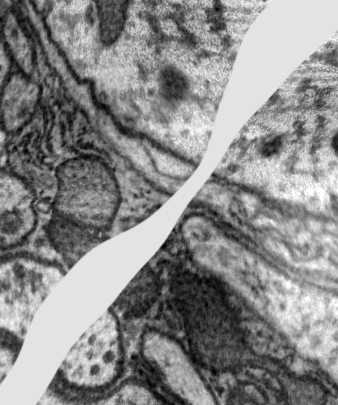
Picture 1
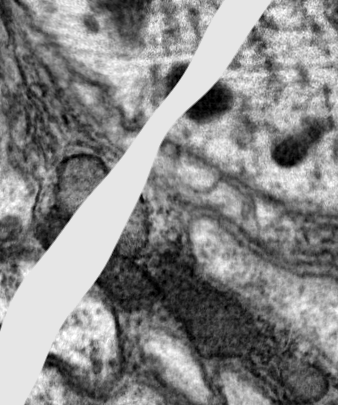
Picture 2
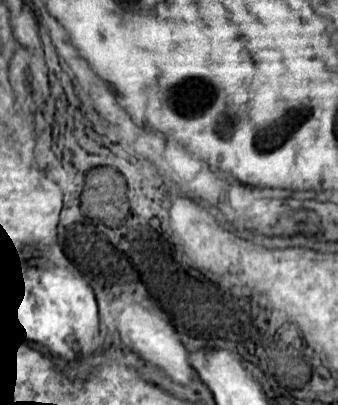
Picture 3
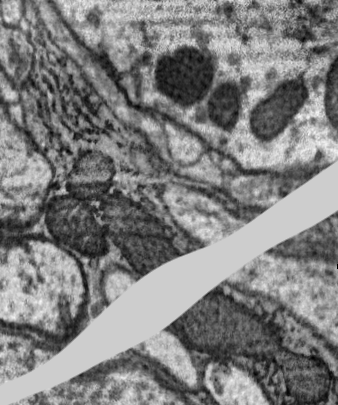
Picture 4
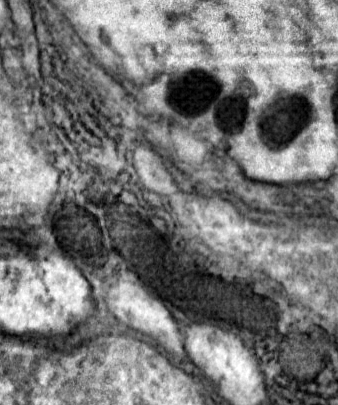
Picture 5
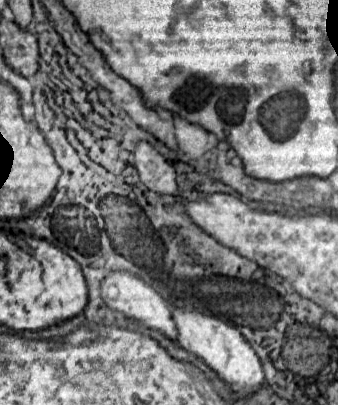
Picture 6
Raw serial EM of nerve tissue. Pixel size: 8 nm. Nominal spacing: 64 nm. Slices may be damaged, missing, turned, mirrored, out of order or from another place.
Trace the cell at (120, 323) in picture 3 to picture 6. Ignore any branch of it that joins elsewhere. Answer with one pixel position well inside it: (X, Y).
(123, 291)

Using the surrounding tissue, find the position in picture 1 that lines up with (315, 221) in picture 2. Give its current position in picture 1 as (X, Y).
(300, 209)

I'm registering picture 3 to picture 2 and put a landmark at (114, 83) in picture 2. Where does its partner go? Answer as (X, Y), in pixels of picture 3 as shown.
(122, 90)

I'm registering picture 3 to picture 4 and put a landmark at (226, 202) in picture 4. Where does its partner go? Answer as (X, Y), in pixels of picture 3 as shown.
(226, 213)

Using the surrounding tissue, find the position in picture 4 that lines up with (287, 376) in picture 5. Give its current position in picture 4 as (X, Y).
(296, 394)

